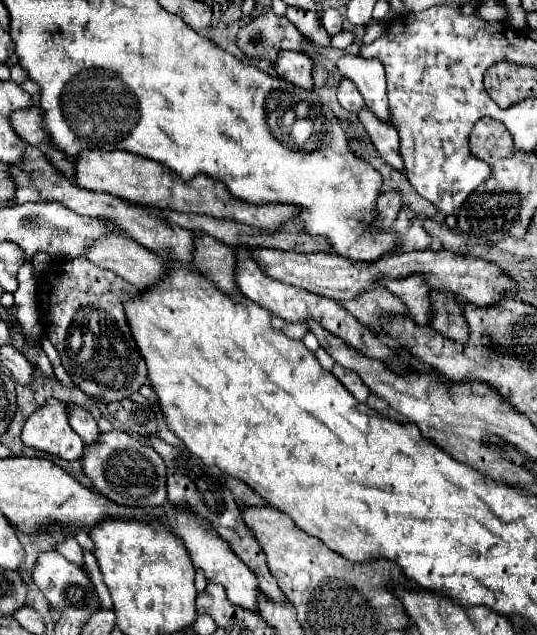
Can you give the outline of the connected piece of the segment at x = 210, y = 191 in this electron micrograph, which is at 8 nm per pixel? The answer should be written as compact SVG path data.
M83 150L75 158L75 184L87 190L101 190L109 192L117 198L141 204L141 206L151 206L159 210L179 210L179 212L193 212L193 214L209 214L215 218L233 218L243 224L251 224L263 230L277 230L283 222L289 218L295 218L299 208L289 206L289 204L249 204L243 200L237 200L223 182L207 176L207 174L197 174L193 180L183 182L173 170L167 166L141 158L131 152L123 150L113 150L113 152L101 152L101 150Z

